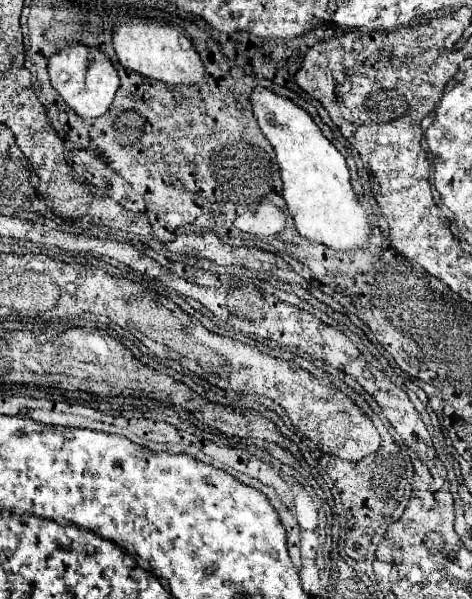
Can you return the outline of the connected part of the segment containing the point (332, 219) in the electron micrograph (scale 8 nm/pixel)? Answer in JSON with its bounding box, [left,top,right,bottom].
[250,86,372,250]

